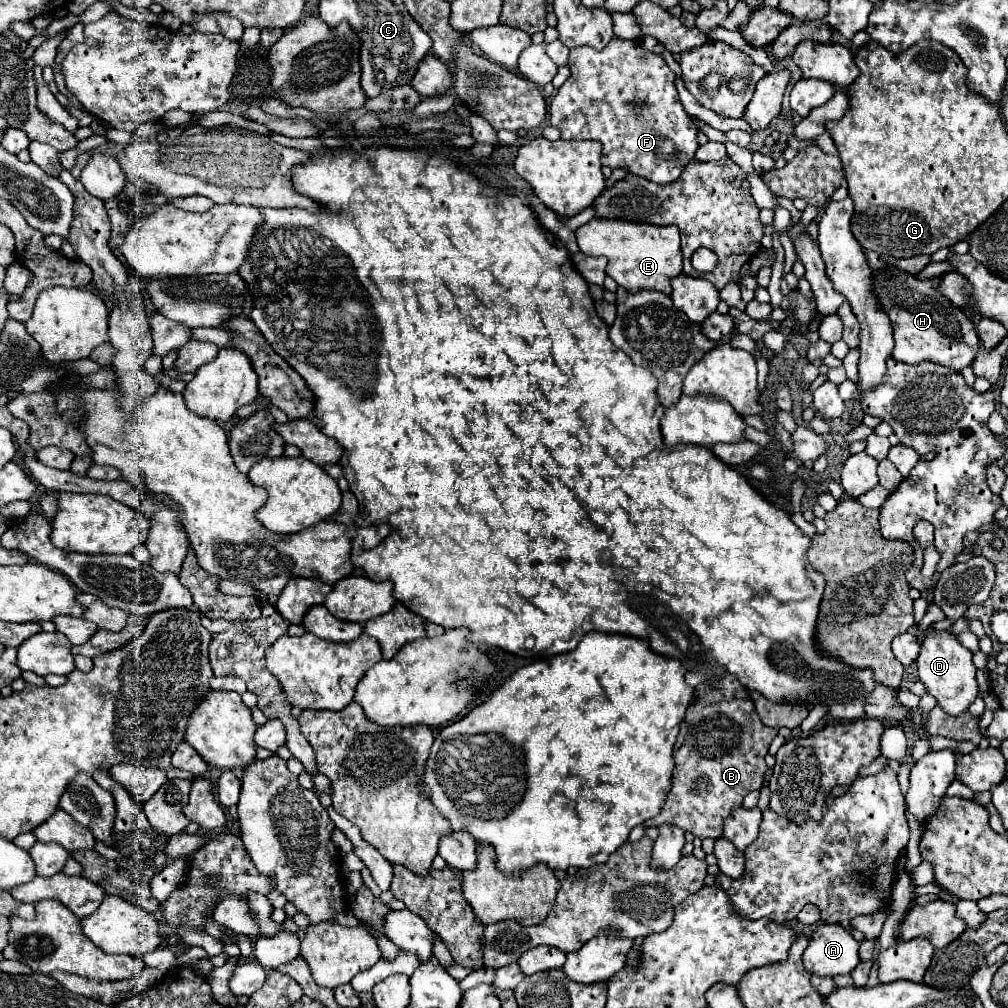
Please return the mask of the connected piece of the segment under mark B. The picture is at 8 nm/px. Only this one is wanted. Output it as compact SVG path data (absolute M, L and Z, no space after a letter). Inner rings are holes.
M723 676L717 686L699 686L699 702L687 710L675 742L675 770L671 792L657 818L645 826L675 824L697 838L721 838L723 820L751 790L763 786L767 772L765 756L777 730L767 728L749 698L747 688L735 676Z

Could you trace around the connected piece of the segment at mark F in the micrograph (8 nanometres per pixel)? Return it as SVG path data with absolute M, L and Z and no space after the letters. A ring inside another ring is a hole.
M613 38L607 48L593 50L579 46L569 54L571 76L557 90L549 104L549 122L561 130L563 140L597 140L603 144L601 164L609 168L623 168L627 174L647 178L655 184L669 184L679 178L683 168L693 160L697 144L697 126L683 110L677 90L675 72L665 64L659 54L643 48L637 40Z

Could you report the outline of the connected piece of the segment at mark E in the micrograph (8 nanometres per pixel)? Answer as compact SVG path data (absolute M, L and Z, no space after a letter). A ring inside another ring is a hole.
M591 218L587 224L575 230L577 244L587 256L605 256L609 260L605 272L621 288L641 290L651 288L663 294L671 294L671 278L681 274L681 248L679 248L679 228L675 226L655 226L647 222L629 220L605 220Z

